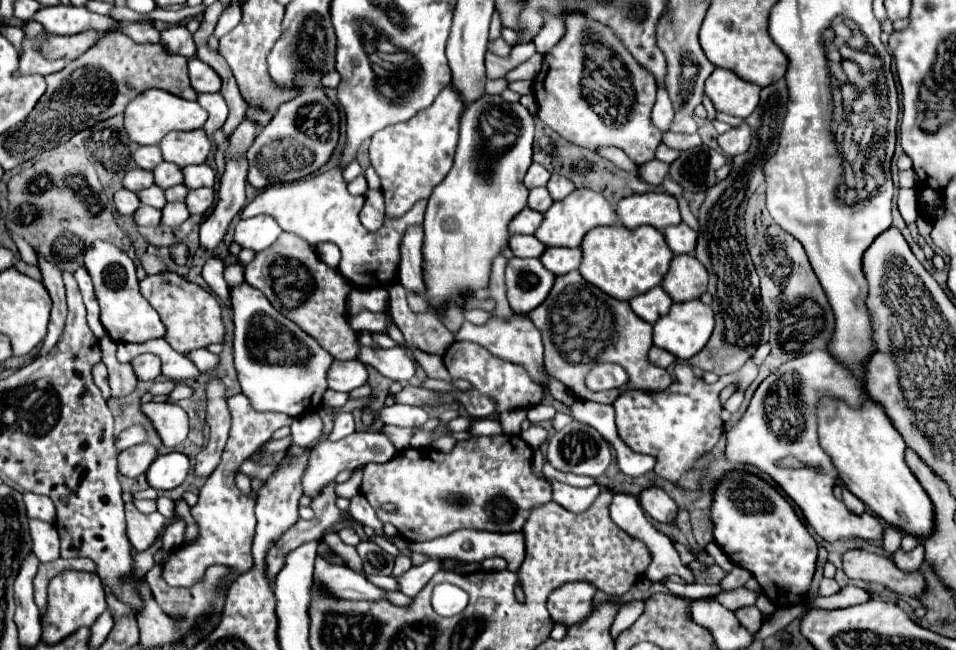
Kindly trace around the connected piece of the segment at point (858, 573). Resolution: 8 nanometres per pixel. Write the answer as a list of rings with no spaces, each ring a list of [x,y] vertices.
[[[855,549],[855,551],[849,551],[843,555],[843,571],[849,579],[879,583],[899,595],[907,595],[913,599],[923,597],[927,583],[921,571],[905,573],[897,569],[897,565],[885,555],[877,555],[861,549]]]

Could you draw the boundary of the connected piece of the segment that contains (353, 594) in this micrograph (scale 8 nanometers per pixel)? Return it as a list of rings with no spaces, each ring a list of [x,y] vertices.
[[[315,559],[315,577],[331,591],[341,595],[341,599],[367,599],[367,601],[387,601],[385,591],[349,567],[331,565],[325,559]]]

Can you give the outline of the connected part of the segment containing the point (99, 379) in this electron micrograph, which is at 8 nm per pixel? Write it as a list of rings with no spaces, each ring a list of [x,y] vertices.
[[[95,365],[95,385],[103,391],[103,397],[107,399],[111,395],[111,389],[109,389],[109,383],[107,383],[107,367],[105,365]]]

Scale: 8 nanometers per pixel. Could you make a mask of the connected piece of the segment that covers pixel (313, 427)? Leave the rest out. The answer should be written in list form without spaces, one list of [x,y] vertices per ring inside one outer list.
[[[305,413],[291,421],[291,437],[295,445],[313,445],[321,437],[323,425],[317,413]]]

